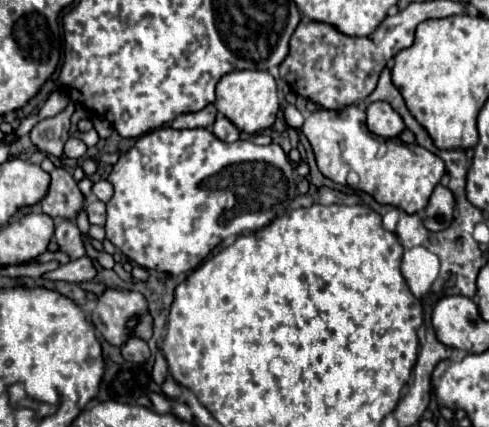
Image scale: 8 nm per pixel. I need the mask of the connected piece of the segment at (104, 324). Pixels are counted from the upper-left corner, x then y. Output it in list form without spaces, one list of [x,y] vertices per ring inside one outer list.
[[[107,288],[99,298],[91,314],[91,322],[101,332],[101,336],[113,344],[123,346],[127,338],[125,322],[133,314],[141,314],[141,324],[137,326],[137,336],[143,340],[151,338],[151,316],[147,312],[145,296],[139,292],[123,292]]]

